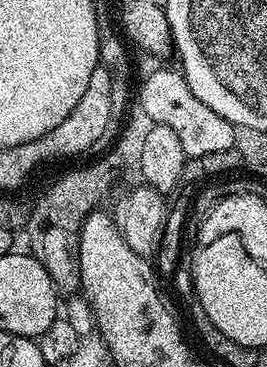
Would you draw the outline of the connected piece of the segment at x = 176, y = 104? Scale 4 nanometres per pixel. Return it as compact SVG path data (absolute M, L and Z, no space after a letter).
M156 68L140 84L138 102L150 114L154 124L170 126L174 134L178 134L178 143L184 153L190 156L202 154L218 154L218 150L230 150L237 147L236 125L226 122L220 114L214 114L204 102L198 102L184 80L183 72L173 68Z

